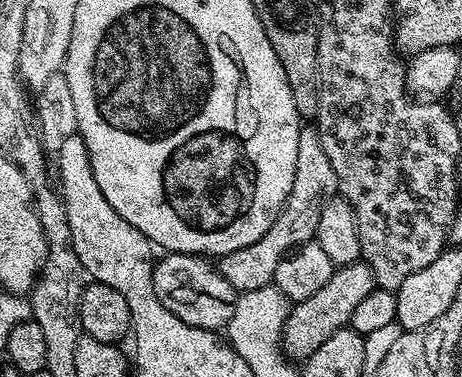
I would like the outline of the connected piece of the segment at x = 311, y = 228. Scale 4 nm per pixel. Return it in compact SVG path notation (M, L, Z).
M302 126L295 161L295 181L291 185L285 207L271 229L267 229L267 233L263 233L255 245L247 245L247 249L235 249L235 253L220 256L215 263L217 270L223 273L223 277L227 277L227 281L231 281L238 293L270 286L279 261L283 261L290 251L302 247L316 236L319 213L323 213L323 205L327 205L327 201L337 194L335 169L331 169L331 161L323 149L323 141L319 141L316 126Z

